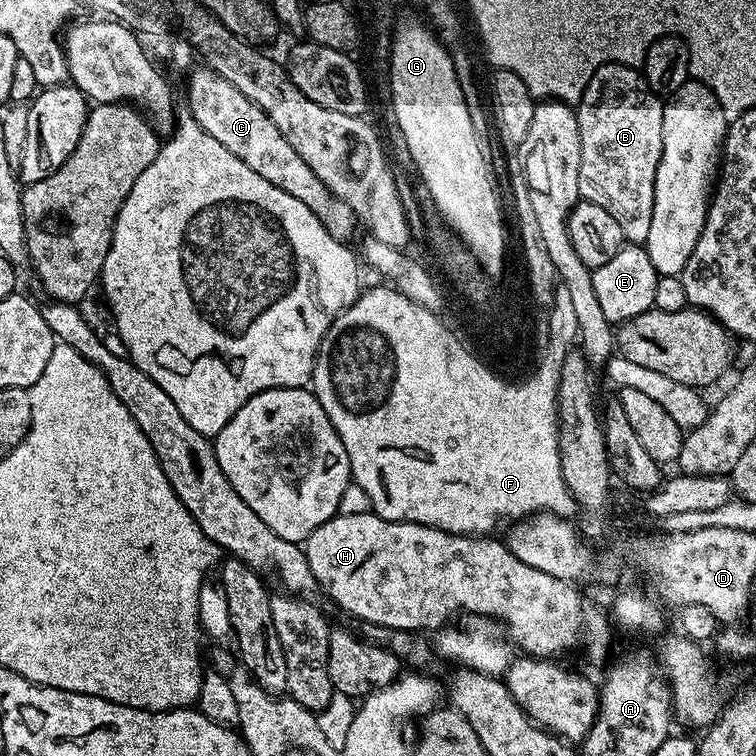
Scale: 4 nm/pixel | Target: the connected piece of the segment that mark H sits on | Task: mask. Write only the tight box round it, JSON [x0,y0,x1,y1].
[303,511,614,665]

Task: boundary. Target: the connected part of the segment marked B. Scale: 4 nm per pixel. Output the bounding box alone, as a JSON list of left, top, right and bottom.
[575,64,662,246]

